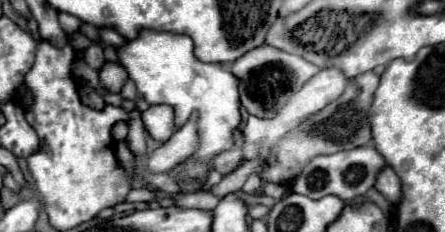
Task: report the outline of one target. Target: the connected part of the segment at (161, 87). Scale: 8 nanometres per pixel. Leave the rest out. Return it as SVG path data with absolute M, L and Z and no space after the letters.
M143 31L117 51L123 67L137 85L137 93L149 105L171 105L175 111L175 129L187 123L191 111L199 113L199 147L193 153L197 159L213 159L215 155L233 149L233 133L241 125L239 77L221 63L203 63L193 53L195 45L189 35Z

